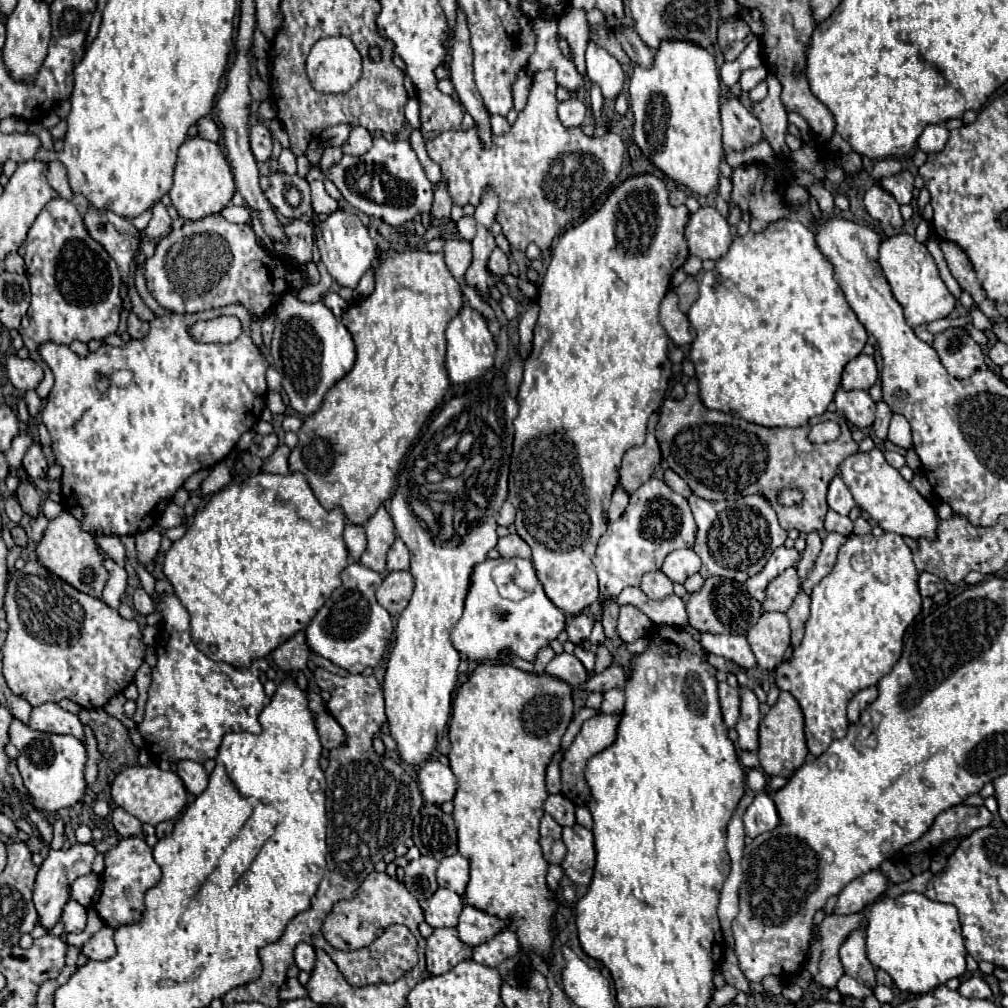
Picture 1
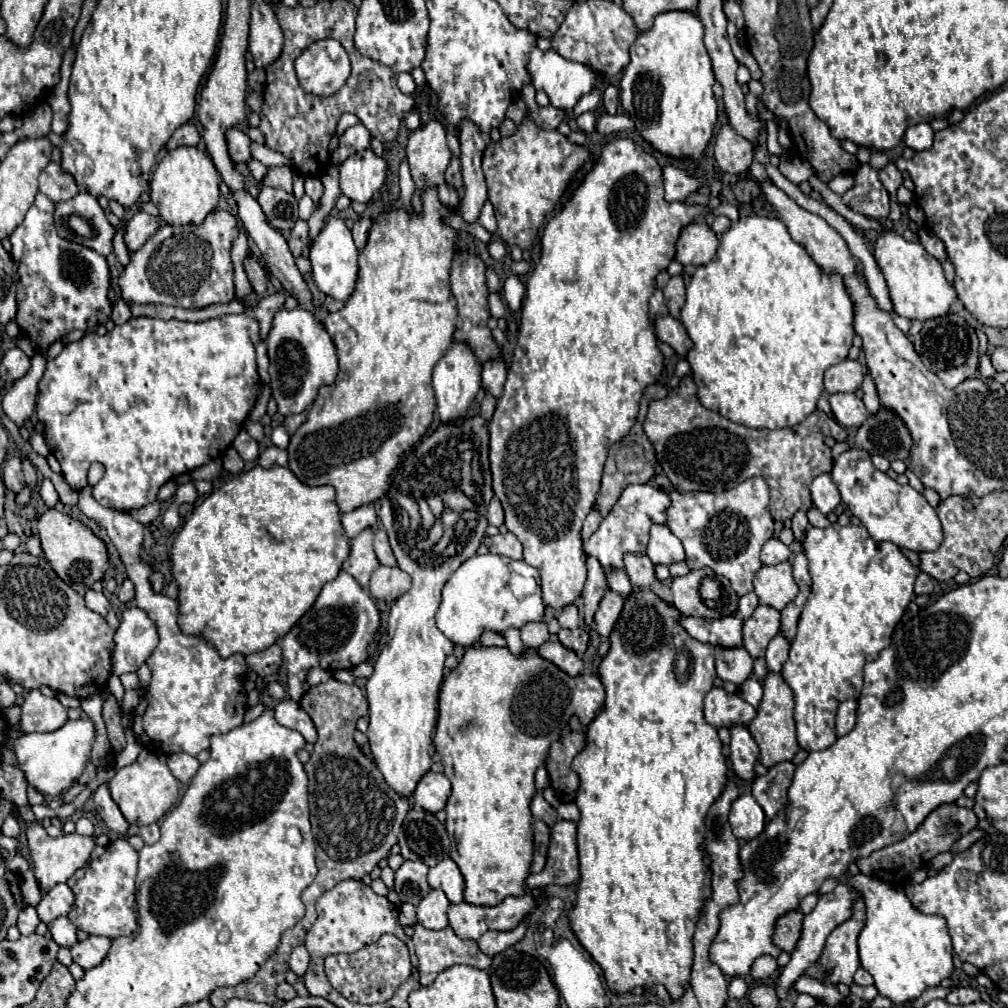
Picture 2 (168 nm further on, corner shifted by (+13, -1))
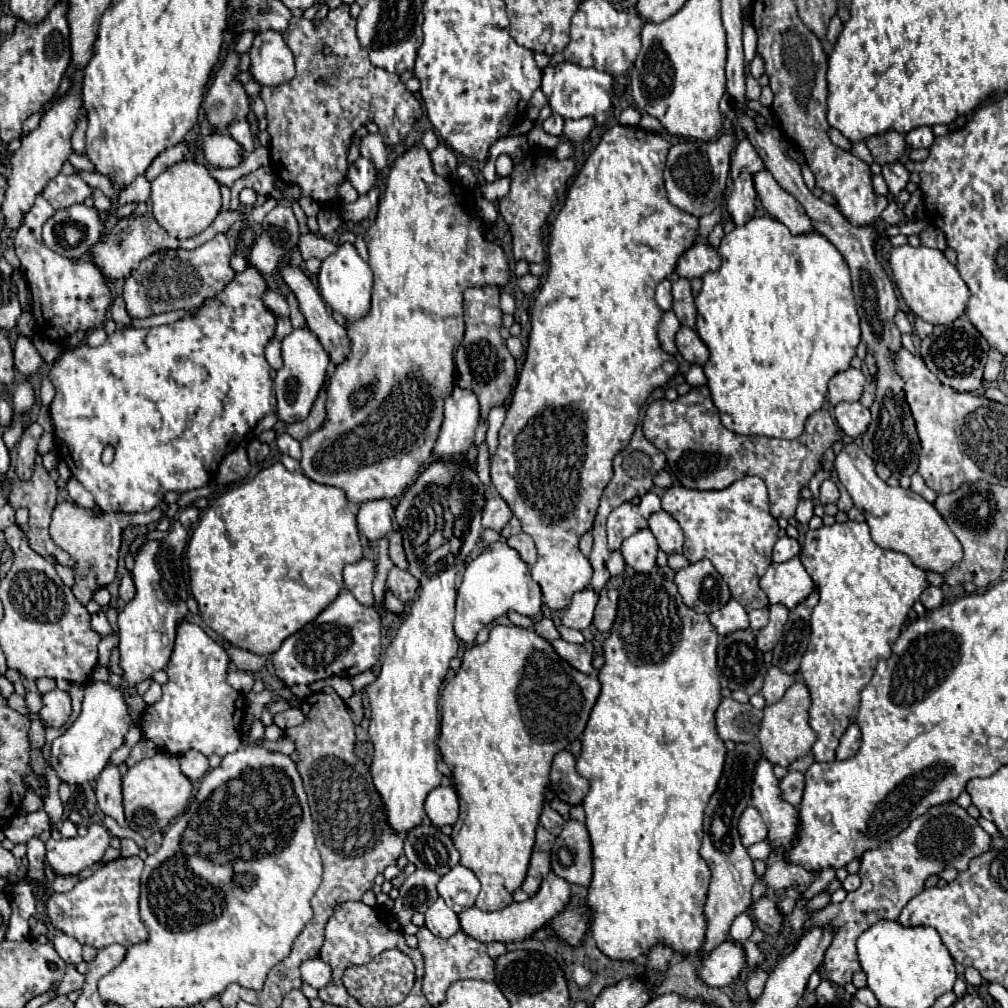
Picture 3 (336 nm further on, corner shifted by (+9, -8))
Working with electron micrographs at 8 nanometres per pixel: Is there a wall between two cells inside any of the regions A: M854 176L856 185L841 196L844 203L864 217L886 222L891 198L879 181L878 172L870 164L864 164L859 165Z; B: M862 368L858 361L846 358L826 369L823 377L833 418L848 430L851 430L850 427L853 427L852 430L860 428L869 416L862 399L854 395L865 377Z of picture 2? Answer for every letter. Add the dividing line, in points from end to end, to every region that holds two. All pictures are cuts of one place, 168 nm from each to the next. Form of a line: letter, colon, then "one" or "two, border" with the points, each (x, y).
A: one
B: two, border (854, 393), (841, 391), (827, 394)

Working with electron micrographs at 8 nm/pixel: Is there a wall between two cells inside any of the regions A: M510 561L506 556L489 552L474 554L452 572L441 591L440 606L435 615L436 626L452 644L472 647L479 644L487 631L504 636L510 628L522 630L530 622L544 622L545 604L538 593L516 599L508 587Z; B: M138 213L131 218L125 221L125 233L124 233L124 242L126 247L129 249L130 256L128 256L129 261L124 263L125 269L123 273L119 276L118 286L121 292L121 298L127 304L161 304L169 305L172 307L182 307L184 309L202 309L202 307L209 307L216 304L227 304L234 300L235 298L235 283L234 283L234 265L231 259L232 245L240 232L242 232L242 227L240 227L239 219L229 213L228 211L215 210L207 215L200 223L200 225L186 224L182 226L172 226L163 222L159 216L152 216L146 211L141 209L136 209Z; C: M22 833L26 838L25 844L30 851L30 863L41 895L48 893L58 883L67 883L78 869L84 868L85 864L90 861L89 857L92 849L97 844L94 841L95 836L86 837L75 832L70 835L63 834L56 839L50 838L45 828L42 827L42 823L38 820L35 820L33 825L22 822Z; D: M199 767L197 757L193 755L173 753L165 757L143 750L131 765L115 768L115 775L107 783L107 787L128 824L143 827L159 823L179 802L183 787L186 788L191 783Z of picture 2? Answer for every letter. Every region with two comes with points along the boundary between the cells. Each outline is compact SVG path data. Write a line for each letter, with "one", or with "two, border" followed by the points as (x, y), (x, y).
A: one
B: two, border (162, 221), (155, 231), (130, 254)
C: one
D: two, border (166, 757), (166, 764), (171, 774), (182, 787)

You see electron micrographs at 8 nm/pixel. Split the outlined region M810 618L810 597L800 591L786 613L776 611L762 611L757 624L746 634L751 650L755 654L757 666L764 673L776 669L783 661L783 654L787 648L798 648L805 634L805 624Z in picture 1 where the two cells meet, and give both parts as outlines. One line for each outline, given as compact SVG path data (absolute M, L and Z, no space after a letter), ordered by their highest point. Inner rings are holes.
M800 591L789 607L786 616L790 622L790 648L796 649L803 640L805 624L810 618L810 597Z
M762 611L757 624L746 634L757 666L764 673L776 669L790 648L790 622L786 613Z

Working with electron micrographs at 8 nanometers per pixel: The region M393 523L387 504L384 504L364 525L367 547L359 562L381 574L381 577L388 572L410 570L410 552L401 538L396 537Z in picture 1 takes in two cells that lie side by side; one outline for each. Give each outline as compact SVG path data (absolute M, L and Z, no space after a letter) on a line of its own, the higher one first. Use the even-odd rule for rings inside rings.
M384 504L364 525L367 547L359 557L359 562L370 570L381 574L381 577L385 577L385 574L388 573L386 556L396 537L393 523L393 519L388 514L387 504Z
M395 537L386 556L387 571L410 570L410 559L411 555L407 546L401 541L401 538Z

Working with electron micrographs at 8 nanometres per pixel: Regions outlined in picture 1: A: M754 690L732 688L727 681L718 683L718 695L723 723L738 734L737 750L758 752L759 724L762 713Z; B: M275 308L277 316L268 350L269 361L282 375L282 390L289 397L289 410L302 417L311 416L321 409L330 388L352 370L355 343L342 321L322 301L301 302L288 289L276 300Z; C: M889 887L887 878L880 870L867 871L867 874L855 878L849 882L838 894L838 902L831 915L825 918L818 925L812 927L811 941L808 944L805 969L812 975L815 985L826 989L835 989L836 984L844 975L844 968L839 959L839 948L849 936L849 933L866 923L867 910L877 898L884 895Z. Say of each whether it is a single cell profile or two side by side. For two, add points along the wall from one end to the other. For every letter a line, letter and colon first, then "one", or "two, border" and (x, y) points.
A: two, border (740, 689), (740, 713), (734, 725), (735, 728)
B: one
C: two, border (864, 911), (856, 911), (845, 915), (832, 913)

